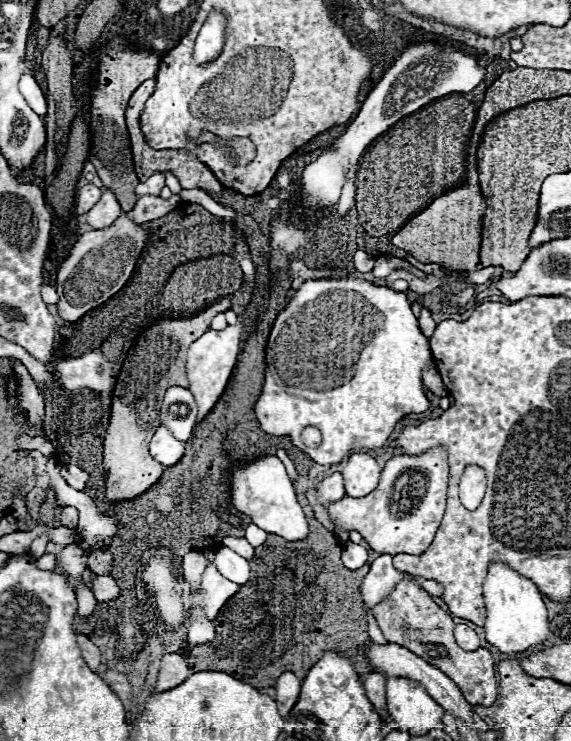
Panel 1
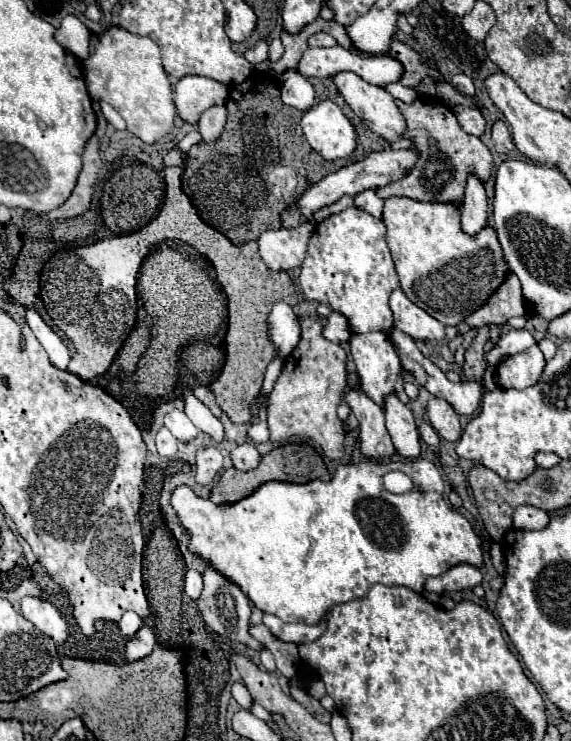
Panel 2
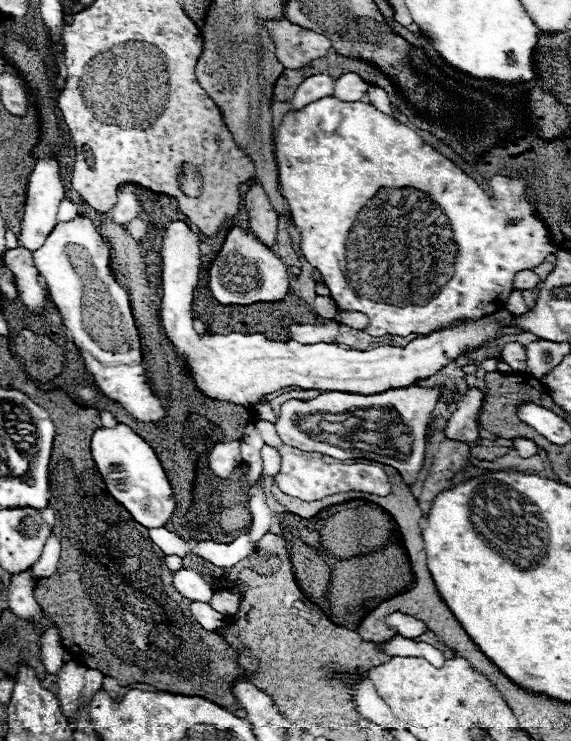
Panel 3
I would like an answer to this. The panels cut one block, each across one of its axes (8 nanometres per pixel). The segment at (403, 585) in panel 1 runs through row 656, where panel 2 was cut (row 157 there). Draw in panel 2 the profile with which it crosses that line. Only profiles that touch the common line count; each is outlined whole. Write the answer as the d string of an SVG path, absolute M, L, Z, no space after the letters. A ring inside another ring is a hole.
M396 100L398 108L402 110L408 130L404 138L414 140L414 148L422 152L418 158L418 164L412 168L410 174L406 174L402 180L388 184L384 188L378 188L376 194L380 198L392 198L392 196L408 196L418 202L442 202L442 204L456 204L460 206L464 200L464 188L466 188L466 178L474 174L480 182L486 182L490 178L494 160L486 144L476 138L466 134L452 110L448 110L444 104L424 104L422 100L416 100L414 104L404 104Z

